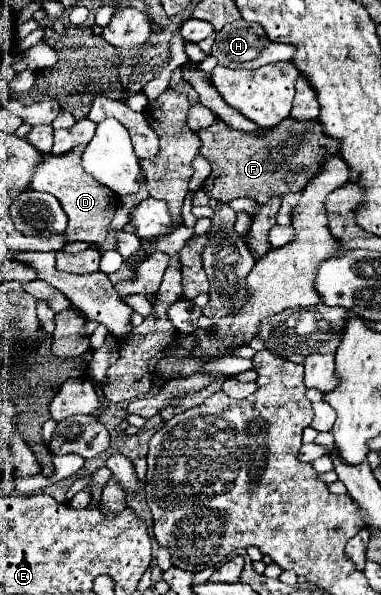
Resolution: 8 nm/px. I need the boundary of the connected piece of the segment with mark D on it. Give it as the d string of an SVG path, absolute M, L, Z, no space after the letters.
M80 145L60 157L44 153L44 161L36 167L30 185L34 191L50 193L60 201L64 213L68 215L66 243L84 241L84 243L96 245L96 249L100 253L104 253L104 251L116 249L116 231L112 229L112 219L114 219L114 211L118 207L118 195L114 191L106 189L102 183L94 181L94 177L90 177L90 173L86 173L82 169L80 159L82 159L84 149L86 149L86 145Z

